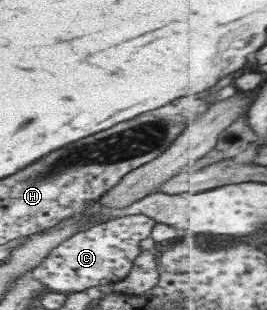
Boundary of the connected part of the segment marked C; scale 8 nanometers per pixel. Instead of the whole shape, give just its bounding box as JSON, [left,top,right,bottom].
[29,214,153,294]

